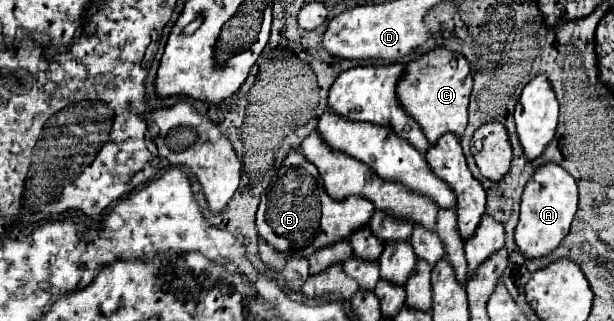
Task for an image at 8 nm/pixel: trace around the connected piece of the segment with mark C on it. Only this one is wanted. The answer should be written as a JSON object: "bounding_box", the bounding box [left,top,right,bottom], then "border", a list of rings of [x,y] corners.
{"bounding_box":[398,46,472,144],"border":[[[436,46],[426,54],[414,58],[406,66],[406,74],[398,84],[398,98],[408,114],[422,126],[430,144],[434,144],[442,134],[454,132],[464,134],[468,124],[468,100],[472,92],[472,74],[468,60],[448,48]]]}

